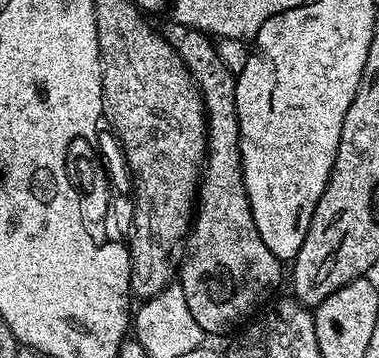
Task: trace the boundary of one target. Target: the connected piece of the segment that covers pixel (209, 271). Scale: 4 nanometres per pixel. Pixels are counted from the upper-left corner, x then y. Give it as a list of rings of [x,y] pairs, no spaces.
[[[169,19],[167,23],[161,27],[162,35],[168,41],[172,47],[179,53],[180,59],[187,65],[190,75],[194,78],[194,83],[201,91],[201,97],[204,101],[204,109],[207,122],[207,150],[205,153],[205,166],[201,173],[201,181],[197,189],[197,198],[195,200],[195,214],[193,216],[193,222],[189,228],[187,236],[187,242],[183,248],[183,258],[179,263],[179,284],[183,293],[186,294],[187,307],[190,309],[191,314],[198,321],[199,327],[204,331],[206,336],[217,335],[220,331],[225,331],[228,327],[233,327],[277,282],[281,279],[281,267],[283,267],[282,260],[275,257],[275,253],[271,253],[271,249],[267,249],[267,245],[263,245],[263,237],[259,237],[259,229],[255,225],[255,217],[251,213],[251,201],[247,197],[247,189],[245,188],[245,178],[241,172],[241,149],[238,144],[238,119],[237,110],[235,109],[235,85],[237,84],[236,74],[230,72],[221,57],[218,54],[216,42],[208,35],[190,29],[189,26],[184,26],[178,22]]]

